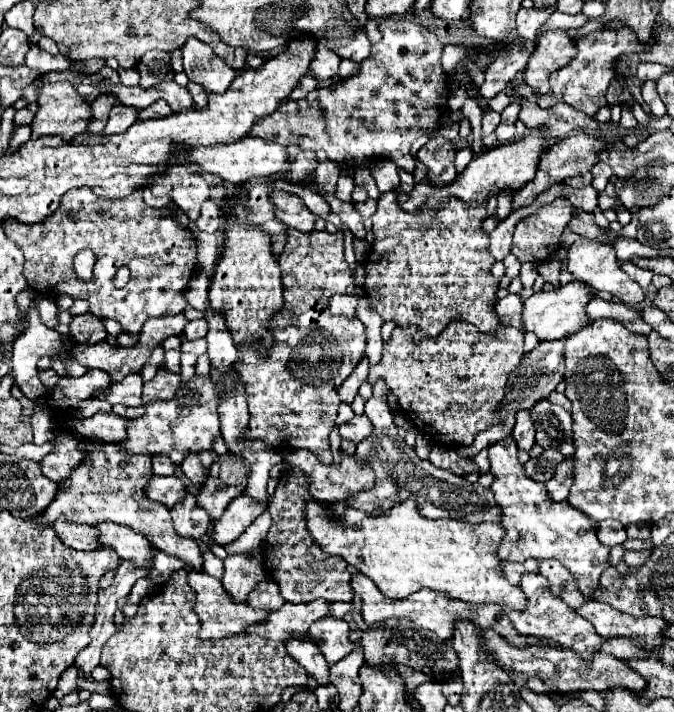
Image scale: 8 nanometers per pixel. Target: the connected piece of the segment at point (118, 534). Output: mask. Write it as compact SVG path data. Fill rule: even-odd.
M113 522L99 524L97 530L101 532L99 542L103 546L113 548L121 560L129 560L137 568L151 568L153 566L153 548L145 540L145 536L141 536L121 524L113 524Z

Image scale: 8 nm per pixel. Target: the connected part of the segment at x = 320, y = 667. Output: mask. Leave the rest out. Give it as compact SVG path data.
M287 640L287 654L297 660L319 684L329 684L329 666L321 654L321 650L317 648L317 644L313 642L305 642L305 640Z

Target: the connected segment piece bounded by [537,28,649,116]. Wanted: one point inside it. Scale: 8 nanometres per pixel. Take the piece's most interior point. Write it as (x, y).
(582, 83)

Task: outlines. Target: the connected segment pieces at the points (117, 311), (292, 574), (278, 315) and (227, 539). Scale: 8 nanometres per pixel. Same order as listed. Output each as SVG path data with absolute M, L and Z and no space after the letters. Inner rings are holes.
M89 188L67 192L61 206L39 224L21 224L13 218L5 220L5 232L17 242L25 254L23 276L35 292L53 288L73 298L89 300L89 312L99 318L117 320L125 332L139 334L141 326L151 316L179 314L185 310L185 288L195 274L197 240L195 234L179 224L173 208L149 208L141 192L133 192L121 200L99 198ZM81 250L91 250L97 256L95 276L91 282L81 282L73 274L73 258ZM119 266L129 266L131 278L125 288L113 286L113 276Z
M291 468L279 478L275 494L269 498L267 510L271 512L271 528L263 544L263 564L267 574L279 584L281 596L287 602L311 602L317 598L335 602L351 602L353 590L349 588L351 574L347 572L345 560L339 556L329 556L305 528L305 500L311 498L305 486L305 476Z
M287 230L287 246L285 252L279 254L281 266L281 280L283 284L283 308L273 314L269 320L269 330L273 334L273 344L265 348L259 342L239 344L237 346L237 362L233 364L233 374L245 386L247 404L249 404L249 426L241 434L241 440L261 440L267 446L289 452L297 448L311 450L323 464L333 460L329 448L329 432L335 426L337 408L339 408L339 394L337 388L343 380L353 372L357 360L365 352L365 328L359 318L333 318L329 316L327 300L335 292L353 292L355 284L351 278L351 270L343 258L343 234L341 232L309 232L301 234L297 230Z
M249 496L233 498L225 508L223 516L213 522L211 540L221 546L235 542L263 510L265 504L257 504L257 500L249 500Z

